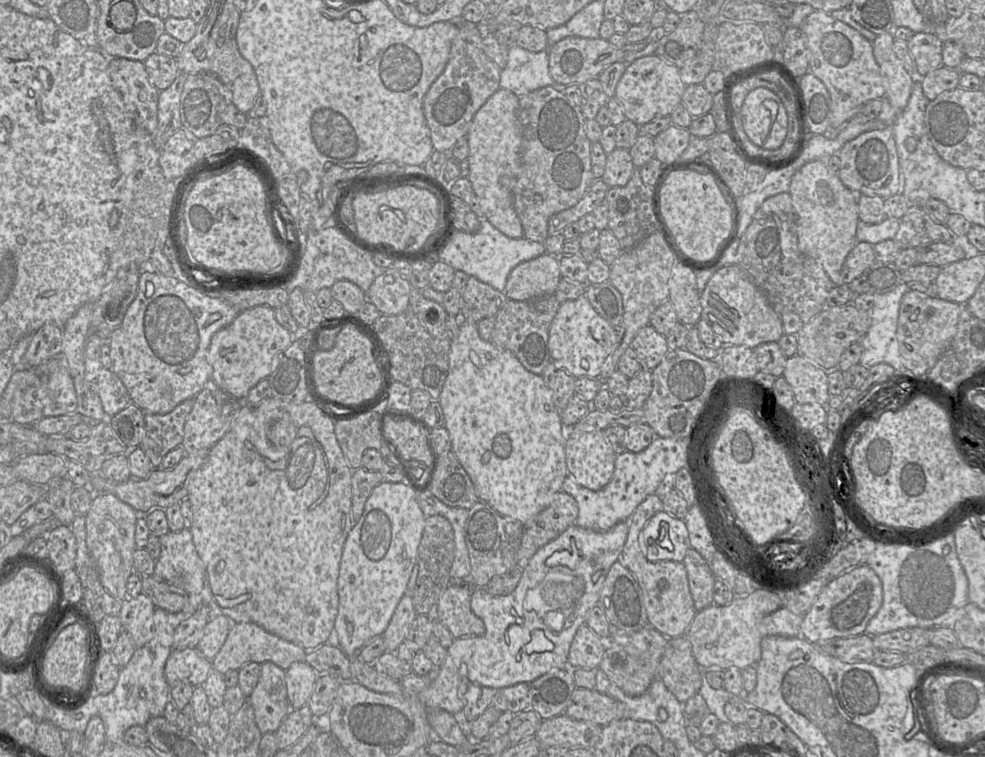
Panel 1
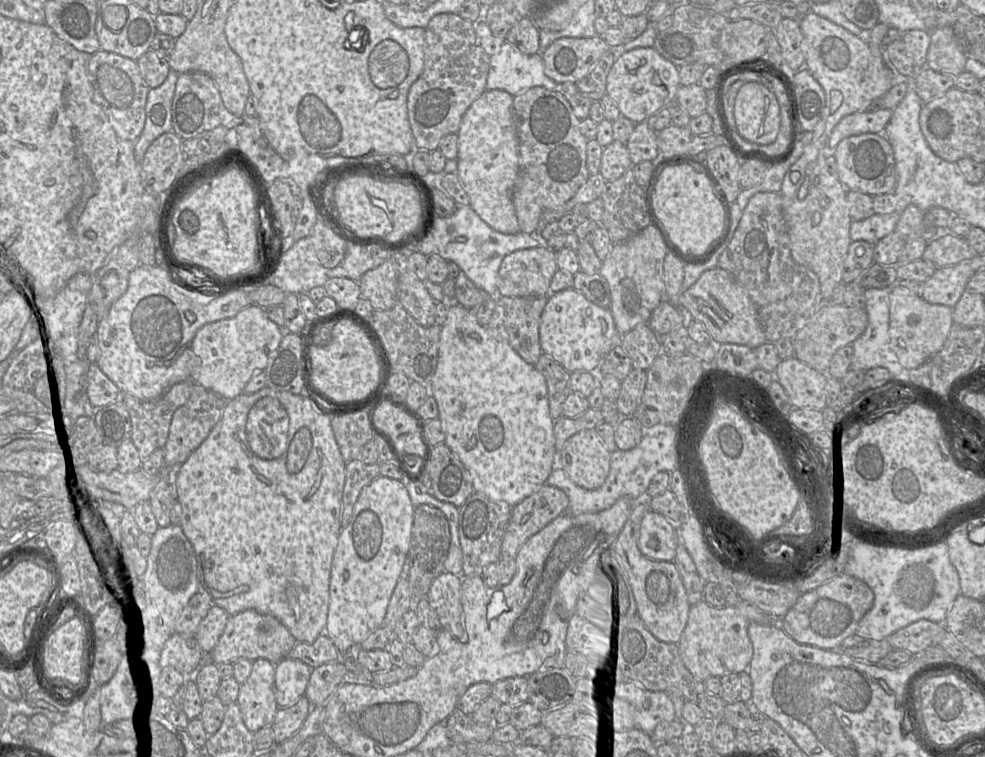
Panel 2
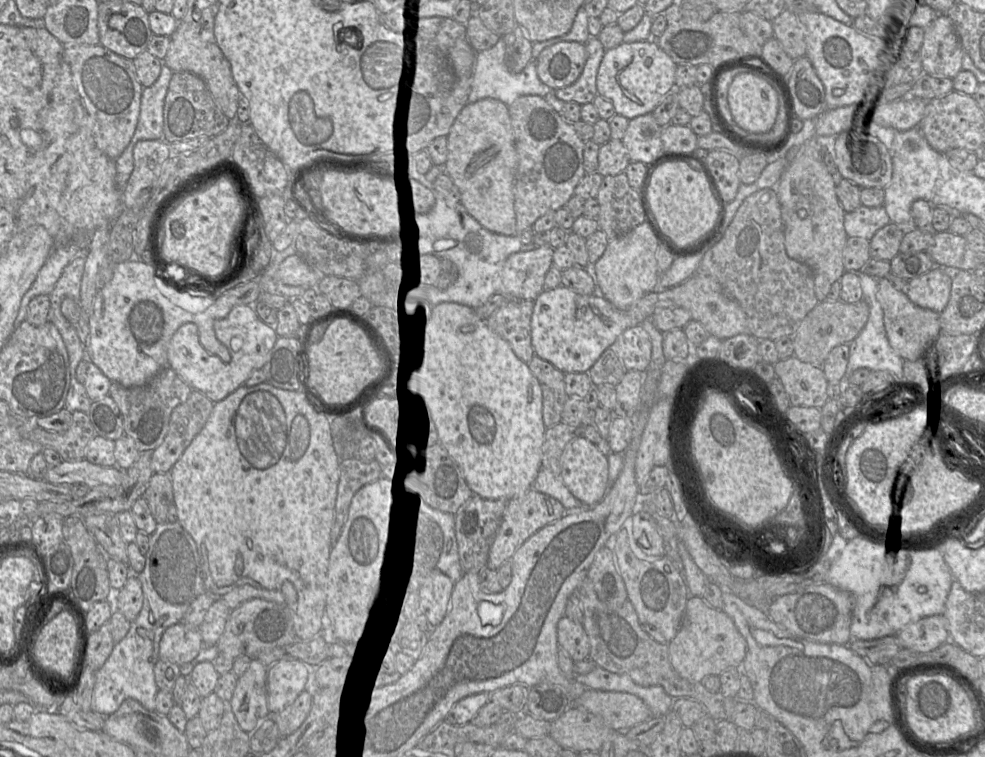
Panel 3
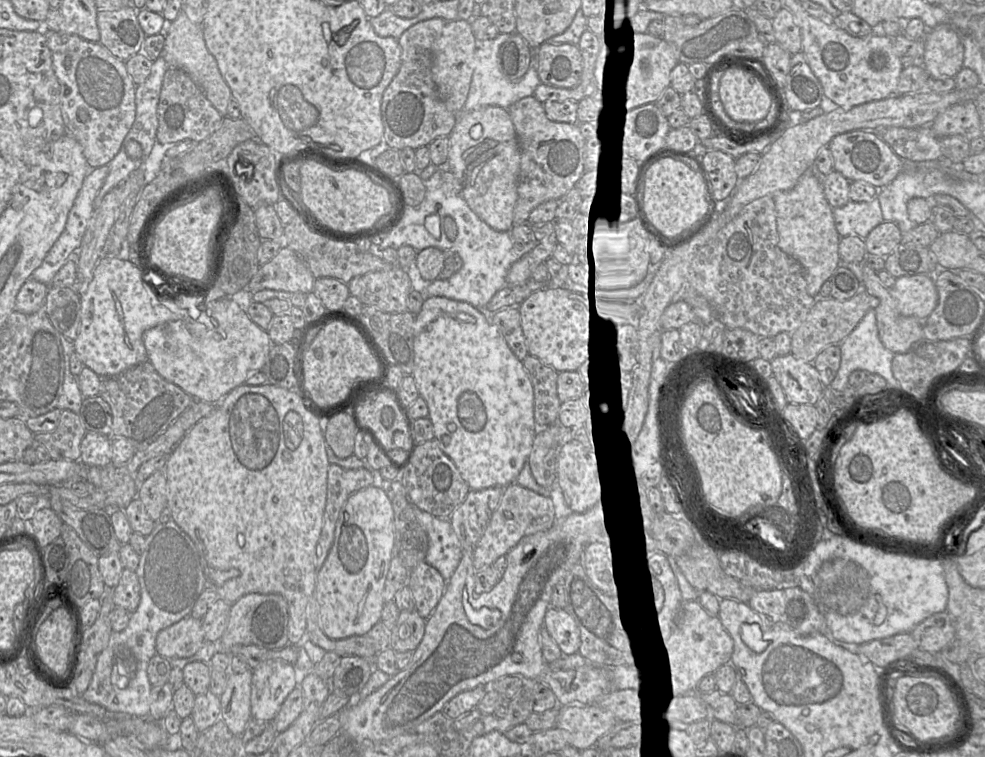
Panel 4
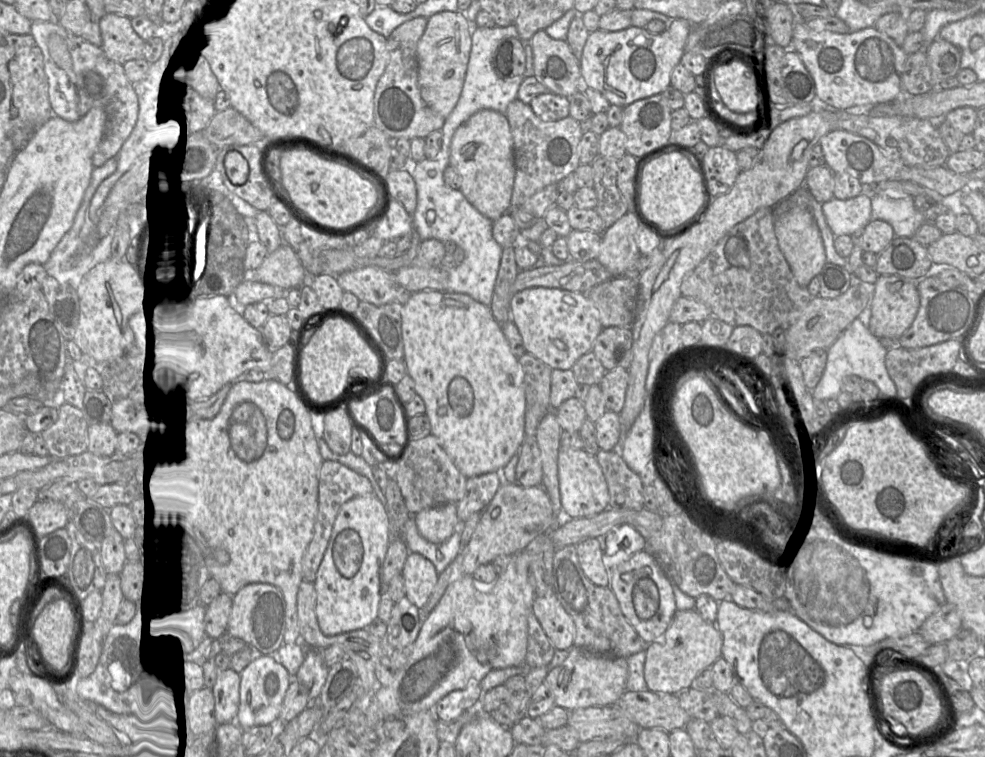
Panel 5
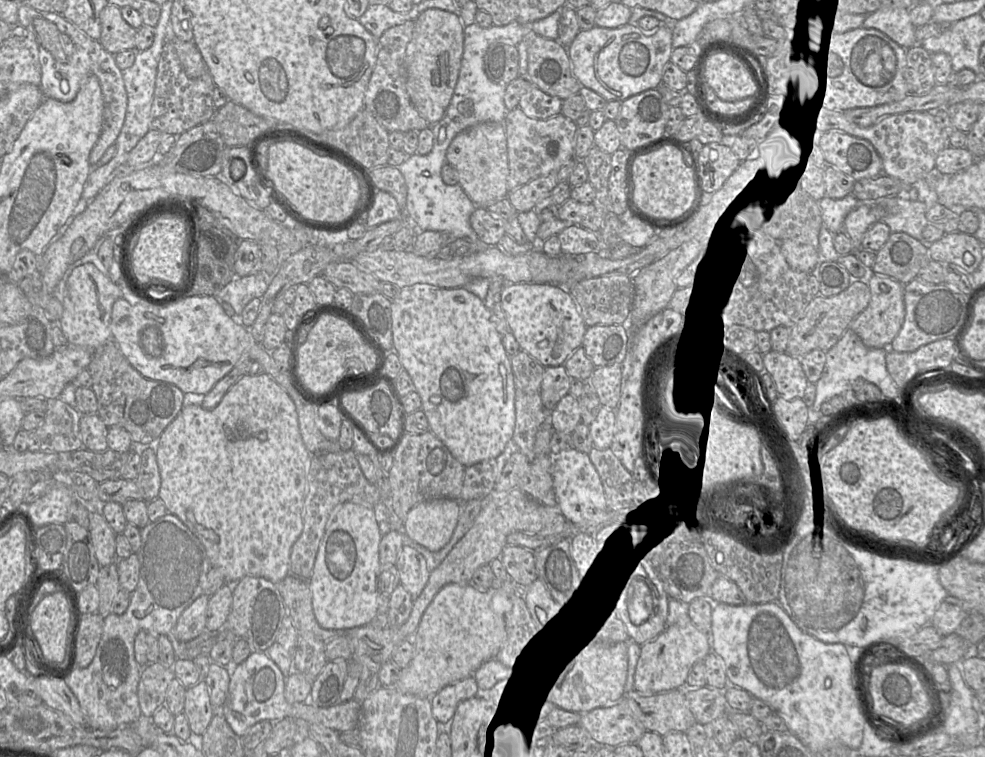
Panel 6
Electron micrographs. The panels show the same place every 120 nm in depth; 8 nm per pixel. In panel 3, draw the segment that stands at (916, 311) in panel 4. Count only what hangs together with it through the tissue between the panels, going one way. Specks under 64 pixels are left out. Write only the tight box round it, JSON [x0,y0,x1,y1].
[906,267,952,313]

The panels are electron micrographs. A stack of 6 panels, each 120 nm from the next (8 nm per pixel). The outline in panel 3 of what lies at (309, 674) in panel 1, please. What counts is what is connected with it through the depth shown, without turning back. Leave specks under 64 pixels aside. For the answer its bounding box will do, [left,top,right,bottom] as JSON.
[267,659,308,716]

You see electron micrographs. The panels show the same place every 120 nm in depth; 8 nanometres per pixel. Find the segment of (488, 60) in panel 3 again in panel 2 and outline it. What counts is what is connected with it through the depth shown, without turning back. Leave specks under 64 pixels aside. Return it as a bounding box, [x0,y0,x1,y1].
[486,40,558,97]

